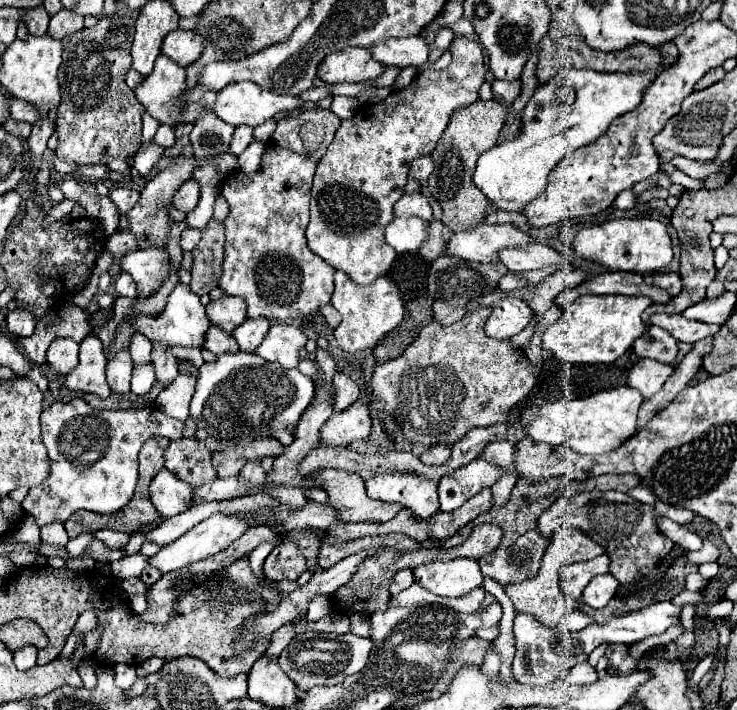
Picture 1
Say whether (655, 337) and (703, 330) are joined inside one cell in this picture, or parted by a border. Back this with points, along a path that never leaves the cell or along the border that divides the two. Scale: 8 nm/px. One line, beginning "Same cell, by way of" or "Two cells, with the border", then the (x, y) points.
Two cells, with the border (651, 325), (656, 325), (660, 326), (660, 328), (664, 328), (665, 331), (669, 332), (669, 335), (673, 336), (673, 339), (676, 339), (679, 342)

